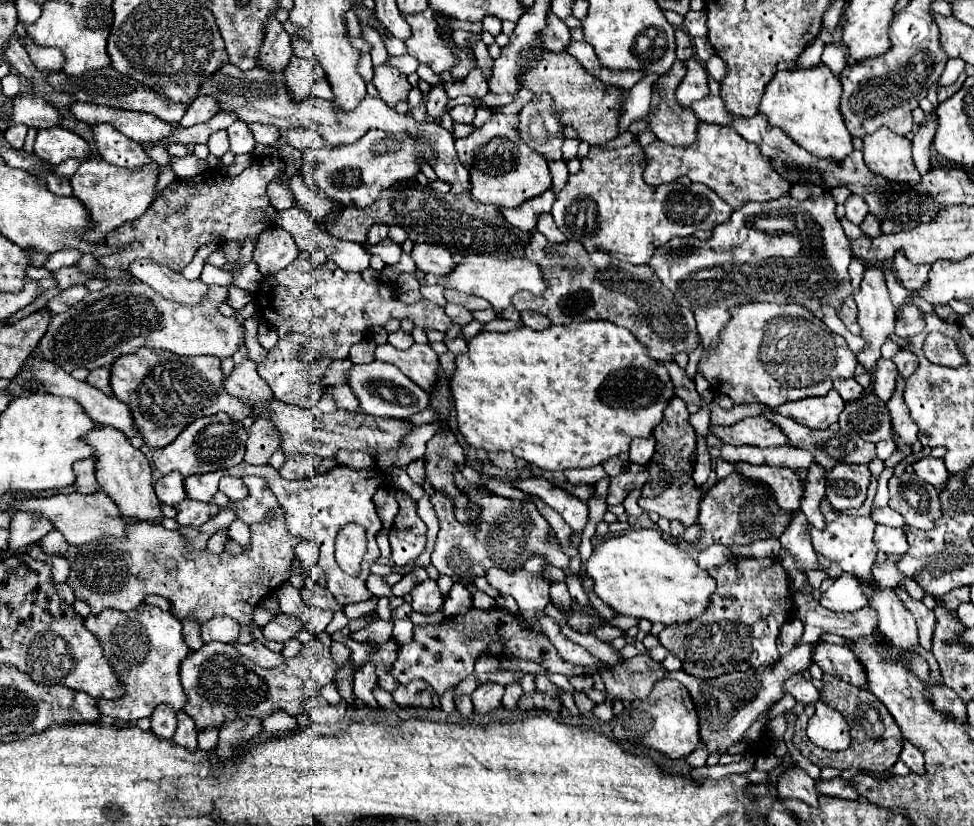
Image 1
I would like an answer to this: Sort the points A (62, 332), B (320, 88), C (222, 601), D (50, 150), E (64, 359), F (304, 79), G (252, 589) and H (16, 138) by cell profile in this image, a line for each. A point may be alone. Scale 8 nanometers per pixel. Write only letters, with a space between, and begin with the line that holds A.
A E
B
C G
D
F
H

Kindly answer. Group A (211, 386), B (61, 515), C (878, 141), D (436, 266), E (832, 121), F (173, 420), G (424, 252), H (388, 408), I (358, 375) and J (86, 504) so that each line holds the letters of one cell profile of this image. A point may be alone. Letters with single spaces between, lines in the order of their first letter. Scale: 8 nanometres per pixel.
A F
B J
C
D G
E
H I

